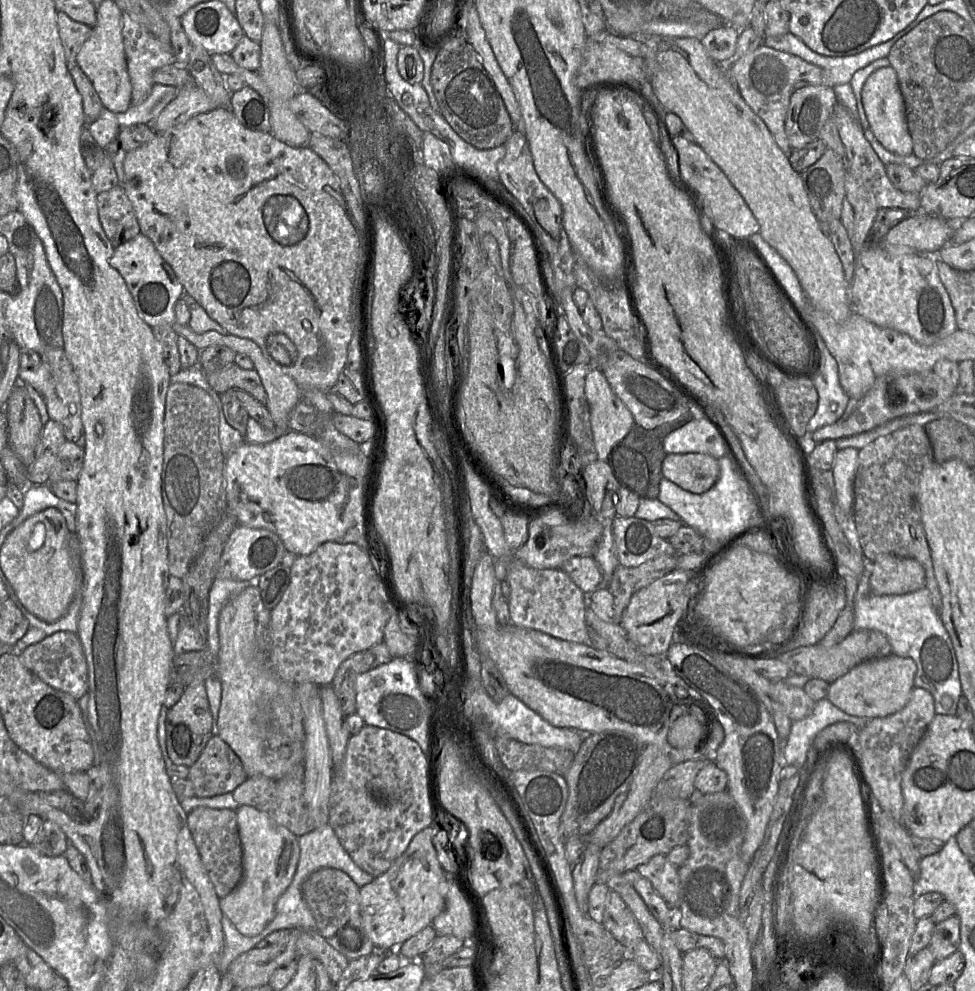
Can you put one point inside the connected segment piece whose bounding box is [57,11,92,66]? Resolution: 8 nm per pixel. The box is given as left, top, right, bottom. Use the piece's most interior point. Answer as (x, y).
(73, 34)

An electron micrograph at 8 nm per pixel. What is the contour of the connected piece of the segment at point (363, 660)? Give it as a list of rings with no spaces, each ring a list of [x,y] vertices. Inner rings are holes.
[[[378,643],[347,658],[338,667],[330,684],[342,711],[347,715],[356,712],[355,680],[358,675],[372,670],[393,659],[386,644]]]

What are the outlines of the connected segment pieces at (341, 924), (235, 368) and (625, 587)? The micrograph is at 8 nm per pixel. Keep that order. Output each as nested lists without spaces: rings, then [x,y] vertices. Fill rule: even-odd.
[[[321,868],[304,881],[301,893],[316,920],[317,931],[348,960],[370,954],[375,949],[362,923],[360,887],[348,874],[336,868]]]
[[[233,363],[205,375],[209,386],[220,395],[230,389],[239,389],[266,405],[267,394],[255,369],[246,370]]]
[[[678,553],[656,557],[637,567],[619,565],[608,586],[614,597],[617,616],[622,617],[636,592],[675,570],[677,562]]]

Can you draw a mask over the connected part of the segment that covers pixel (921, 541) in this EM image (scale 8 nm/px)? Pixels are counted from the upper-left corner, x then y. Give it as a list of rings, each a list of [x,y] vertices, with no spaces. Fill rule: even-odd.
[[[909,425],[880,436],[858,450],[853,518],[867,559],[874,561],[881,554],[892,554],[912,558],[920,563],[925,571],[925,587],[930,591],[933,607],[940,615],[941,592],[935,577],[919,502],[921,474],[933,461],[932,444],[921,425]]]

